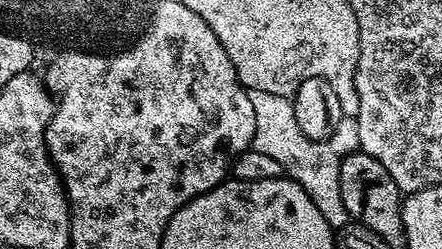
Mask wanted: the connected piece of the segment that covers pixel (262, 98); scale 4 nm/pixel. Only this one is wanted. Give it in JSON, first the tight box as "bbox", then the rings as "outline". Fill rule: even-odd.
{"bbox":[247,88,360,229],"outline":[[[249,88],[247,97],[254,108],[255,127],[251,148],[282,165],[285,174],[306,189],[314,205],[318,206],[318,211],[326,217],[327,223],[334,229],[346,227],[350,216],[342,201],[339,175],[345,156],[355,152],[360,146],[355,116],[343,116],[330,137],[314,140],[301,133],[292,101],[287,96]]]}

